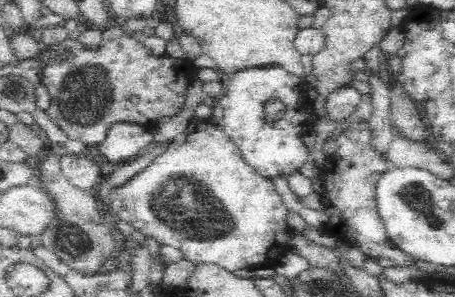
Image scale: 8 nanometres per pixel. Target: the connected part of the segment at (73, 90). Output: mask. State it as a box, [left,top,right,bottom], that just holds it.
[37,23,195,147]

